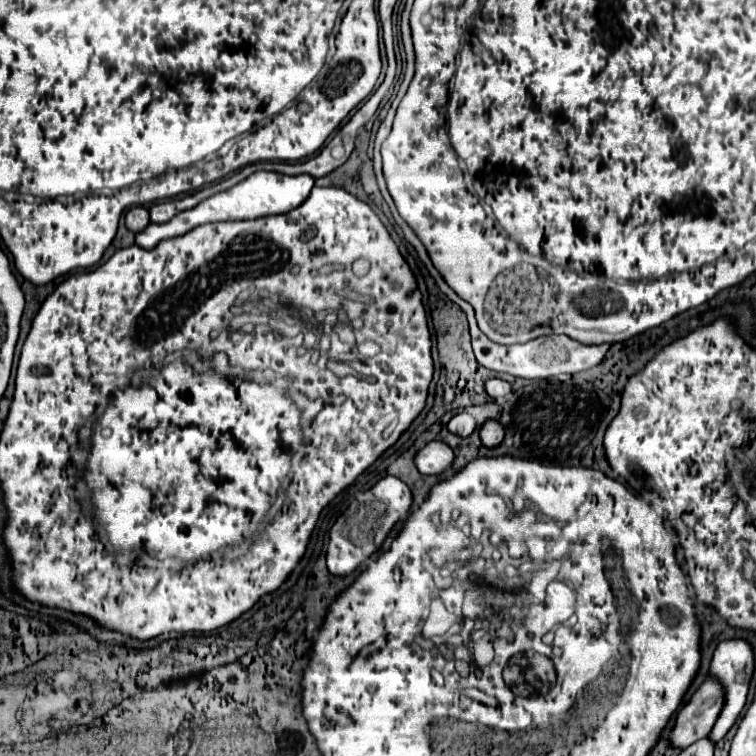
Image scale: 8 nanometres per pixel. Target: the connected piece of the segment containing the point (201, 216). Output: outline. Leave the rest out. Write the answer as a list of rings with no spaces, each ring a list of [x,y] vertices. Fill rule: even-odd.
[[[256,171],[254,175],[250,175],[248,179],[244,179],[242,183],[234,185],[230,191],[222,191],[206,201],[202,201],[200,205],[196,205],[190,211],[182,211],[178,213],[174,219],[170,219],[168,223],[160,223],[154,225],[150,223],[146,227],[146,231],[136,233],[136,245],[142,249],[154,249],[156,243],[160,243],[162,239],[170,239],[170,237],[178,237],[184,235],[186,231],[198,227],[198,225],[206,225],[206,223],[216,223],[216,221],[238,221],[238,219],[258,219],[258,217],[268,217],[268,215],[280,215],[280,213],[288,213],[296,207],[300,207],[306,197],[310,195],[314,187],[314,179],[310,175],[282,175],[282,173],[270,173],[270,171]]]

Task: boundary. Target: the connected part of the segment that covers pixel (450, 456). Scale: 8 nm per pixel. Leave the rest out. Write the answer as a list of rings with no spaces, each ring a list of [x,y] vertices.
[[[430,441],[416,453],[416,467],[422,475],[442,475],[454,465],[454,451],[442,441]]]

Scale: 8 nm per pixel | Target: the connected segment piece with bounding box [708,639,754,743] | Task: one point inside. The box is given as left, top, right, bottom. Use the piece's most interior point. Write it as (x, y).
(733, 662)

